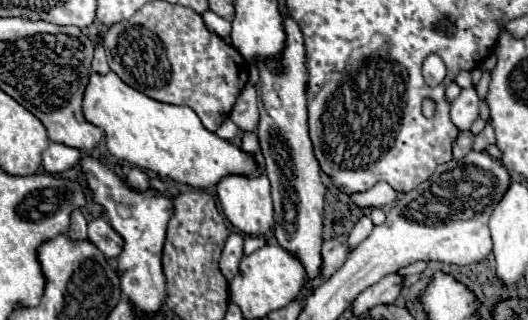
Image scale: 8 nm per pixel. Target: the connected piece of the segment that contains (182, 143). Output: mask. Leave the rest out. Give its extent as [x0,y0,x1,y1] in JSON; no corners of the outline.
[83,71,259,187]

